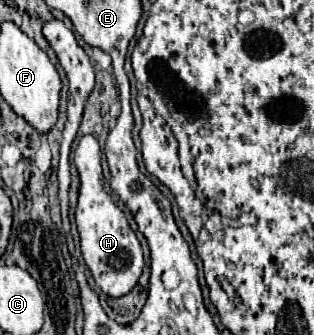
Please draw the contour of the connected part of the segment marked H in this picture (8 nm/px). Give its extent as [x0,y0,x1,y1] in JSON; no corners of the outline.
[75,134,143,298]

